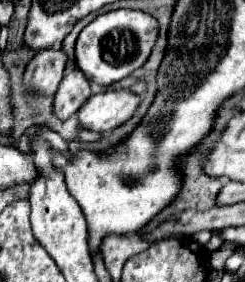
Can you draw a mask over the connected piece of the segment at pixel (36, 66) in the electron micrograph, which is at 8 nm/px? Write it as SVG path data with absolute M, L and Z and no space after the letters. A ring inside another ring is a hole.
M45 48L35 54L35 58L27 66L25 84L41 94L55 94L57 86L63 78L63 70L67 64L67 54L57 48Z

